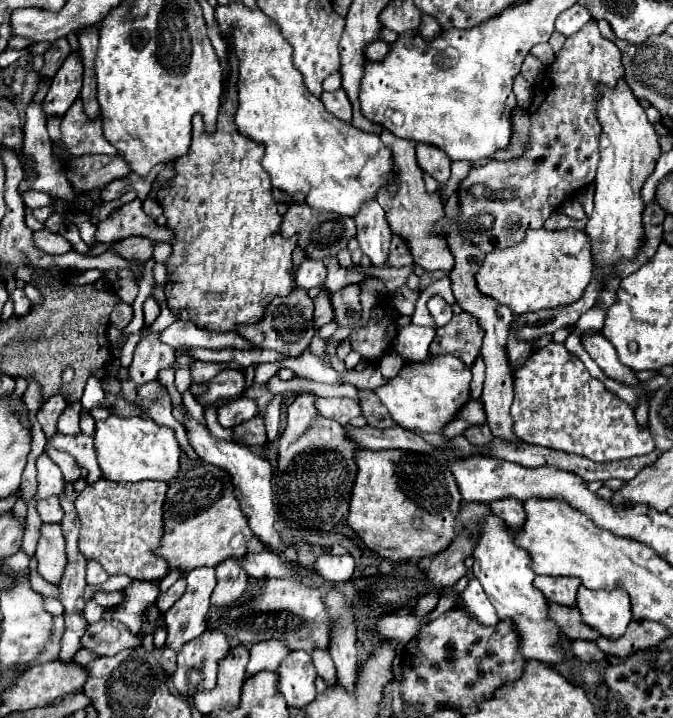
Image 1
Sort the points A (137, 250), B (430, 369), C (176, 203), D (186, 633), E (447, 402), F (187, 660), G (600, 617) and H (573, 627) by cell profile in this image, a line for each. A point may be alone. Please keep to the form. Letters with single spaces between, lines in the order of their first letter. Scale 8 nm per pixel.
A
B E
C
D
F
G
H

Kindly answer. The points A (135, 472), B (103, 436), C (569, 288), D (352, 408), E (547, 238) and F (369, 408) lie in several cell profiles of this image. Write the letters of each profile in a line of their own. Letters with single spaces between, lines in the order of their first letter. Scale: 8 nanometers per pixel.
A B
C E
D
F

